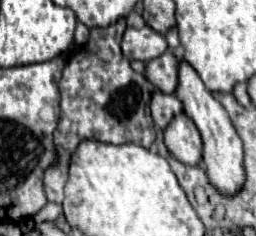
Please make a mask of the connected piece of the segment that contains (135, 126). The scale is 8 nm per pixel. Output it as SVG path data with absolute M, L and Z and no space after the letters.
M118 21L110 27L96 27L90 31L90 39L80 51L66 63L60 95L62 95L62 113L58 127L54 131L54 145L58 151L58 163L44 173L44 189L48 201L62 203L64 185L68 179L70 157L76 151L78 143L84 139L100 143L136 143L140 147L150 147L156 139L154 121L150 119L150 97L154 85L140 73L132 71L130 61L120 51L120 39L126 29L126 21Z

